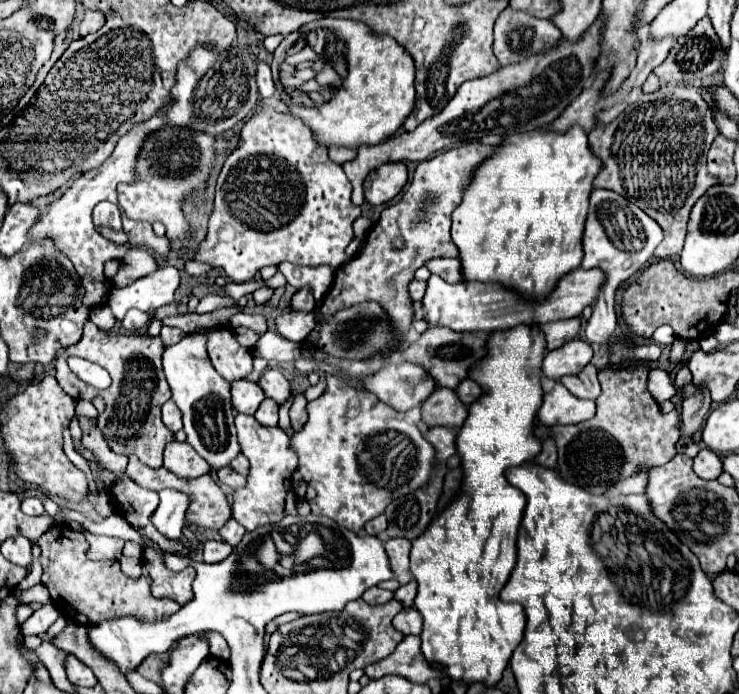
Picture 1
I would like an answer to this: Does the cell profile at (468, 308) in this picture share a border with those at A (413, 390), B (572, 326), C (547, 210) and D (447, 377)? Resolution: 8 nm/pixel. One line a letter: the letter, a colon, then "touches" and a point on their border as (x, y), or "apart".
A: apart
B: touches (560, 319)
C: touches (518, 294)
D: touches (458, 331)

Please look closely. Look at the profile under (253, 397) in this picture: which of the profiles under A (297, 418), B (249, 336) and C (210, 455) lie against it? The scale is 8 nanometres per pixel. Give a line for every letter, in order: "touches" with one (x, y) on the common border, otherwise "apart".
A: apart
B: apart
C: touches (230, 398)

